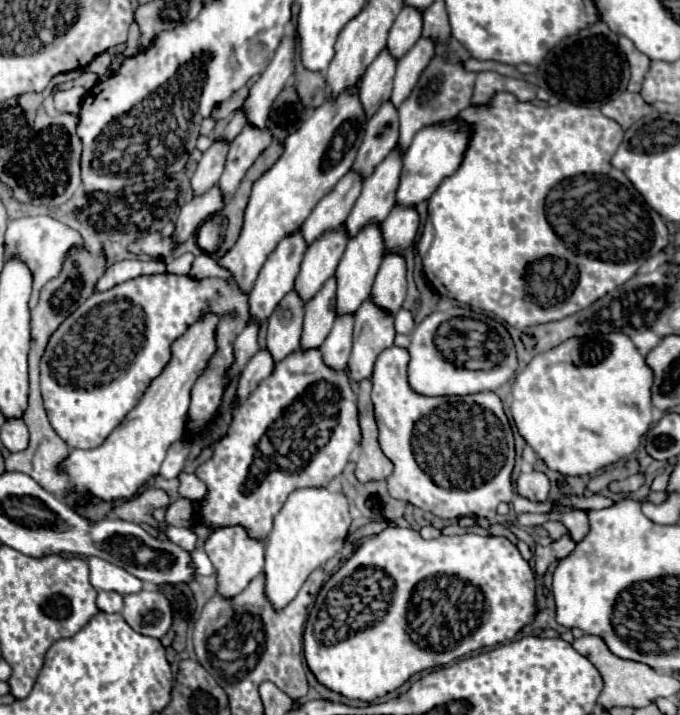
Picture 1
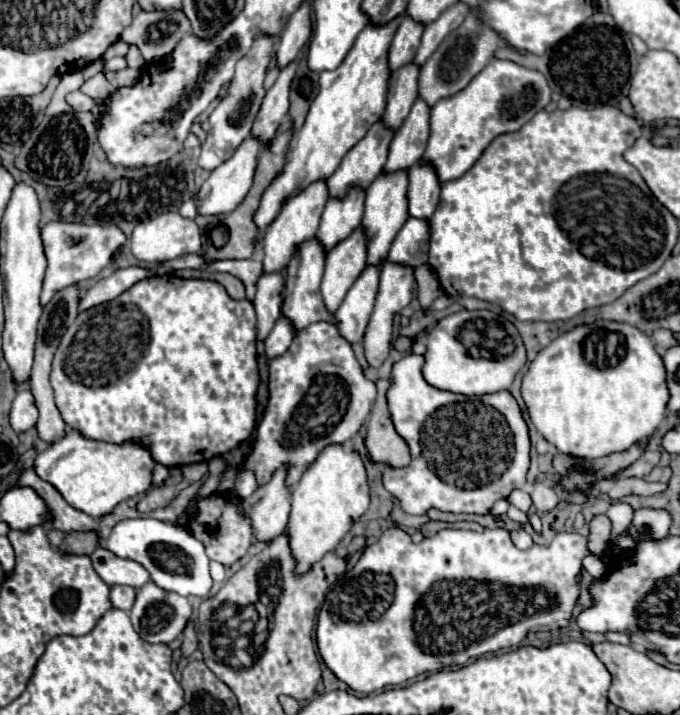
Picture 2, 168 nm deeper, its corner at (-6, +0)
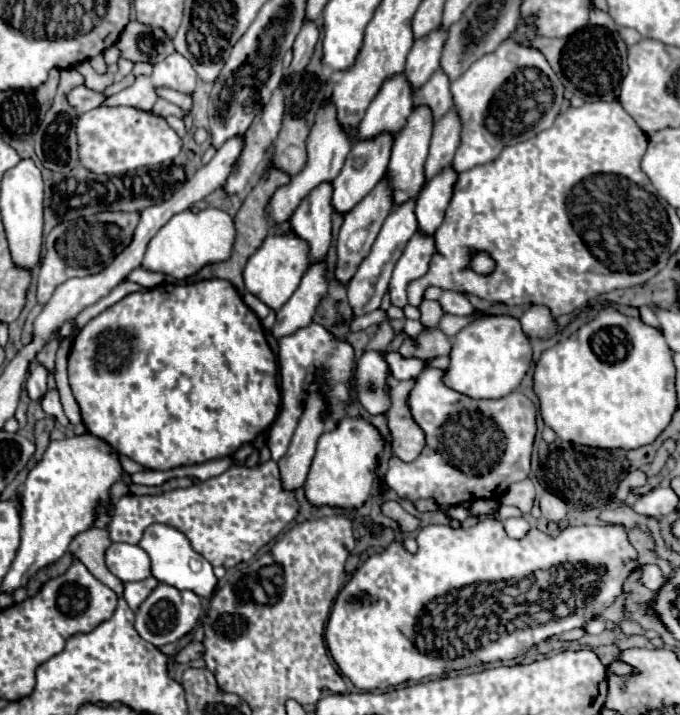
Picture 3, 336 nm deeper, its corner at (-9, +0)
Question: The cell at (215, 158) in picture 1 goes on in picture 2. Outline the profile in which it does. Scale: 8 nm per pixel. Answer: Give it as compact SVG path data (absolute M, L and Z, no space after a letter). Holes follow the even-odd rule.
M256 38L252 50L236 64L236 74L234 80L230 84L230 90L226 94L226 98L216 106L216 110L210 114L210 132L208 132L208 140L202 146L202 154L198 158L198 166L206 172L212 172L216 166L220 166L222 162L226 162L236 148L250 136L250 128L252 122L260 110L262 98L264 98L264 72L266 66L272 58L272 50L274 50L274 42L278 42L278 38Z

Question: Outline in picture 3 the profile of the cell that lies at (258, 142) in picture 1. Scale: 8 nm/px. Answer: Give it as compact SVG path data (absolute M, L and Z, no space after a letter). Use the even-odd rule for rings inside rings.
M305 20L301 32L297 34L297 40L293 44L293 62L289 66L289 70L293 70L293 74L305 70L313 50L315 50L315 44L319 40L319 24L317 20Z

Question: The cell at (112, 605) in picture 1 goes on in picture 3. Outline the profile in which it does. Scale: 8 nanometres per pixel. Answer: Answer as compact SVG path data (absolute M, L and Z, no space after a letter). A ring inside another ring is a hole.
M149 576L147 580L141 580L141 582L129 582L125 584L125 592L123 592L123 598L127 600L129 608L131 610L137 610L141 606L141 602L151 594L151 590L159 584L157 578Z

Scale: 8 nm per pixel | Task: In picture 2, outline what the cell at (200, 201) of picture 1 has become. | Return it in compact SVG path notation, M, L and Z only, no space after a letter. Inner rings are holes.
M246 138L242 142L242 146L234 152L234 156L226 162L222 162L216 170L210 172L208 180L202 184L202 188L198 190L194 202L196 202L196 210L202 216L212 216L212 214L228 214L232 212L248 194L250 186L252 186L252 176L254 176L254 168L256 168L256 156L260 152L260 144L254 138Z

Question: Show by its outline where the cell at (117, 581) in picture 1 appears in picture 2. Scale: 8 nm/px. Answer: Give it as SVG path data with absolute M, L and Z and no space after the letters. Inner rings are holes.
M98 546L92 552L92 566L96 570L96 574L108 584L108 586L116 586L116 584L124 584L124 586L132 586L132 588L140 588L150 580L150 574L138 566L136 562L118 558L114 554L110 554L106 548Z

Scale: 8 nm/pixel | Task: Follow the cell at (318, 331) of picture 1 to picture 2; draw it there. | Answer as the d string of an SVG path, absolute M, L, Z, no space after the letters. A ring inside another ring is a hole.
M356 228L346 242L340 242L326 258L326 270L322 278L322 298L328 312L334 312L344 302L346 292L356 282L366 266L366 238L362 228Z

